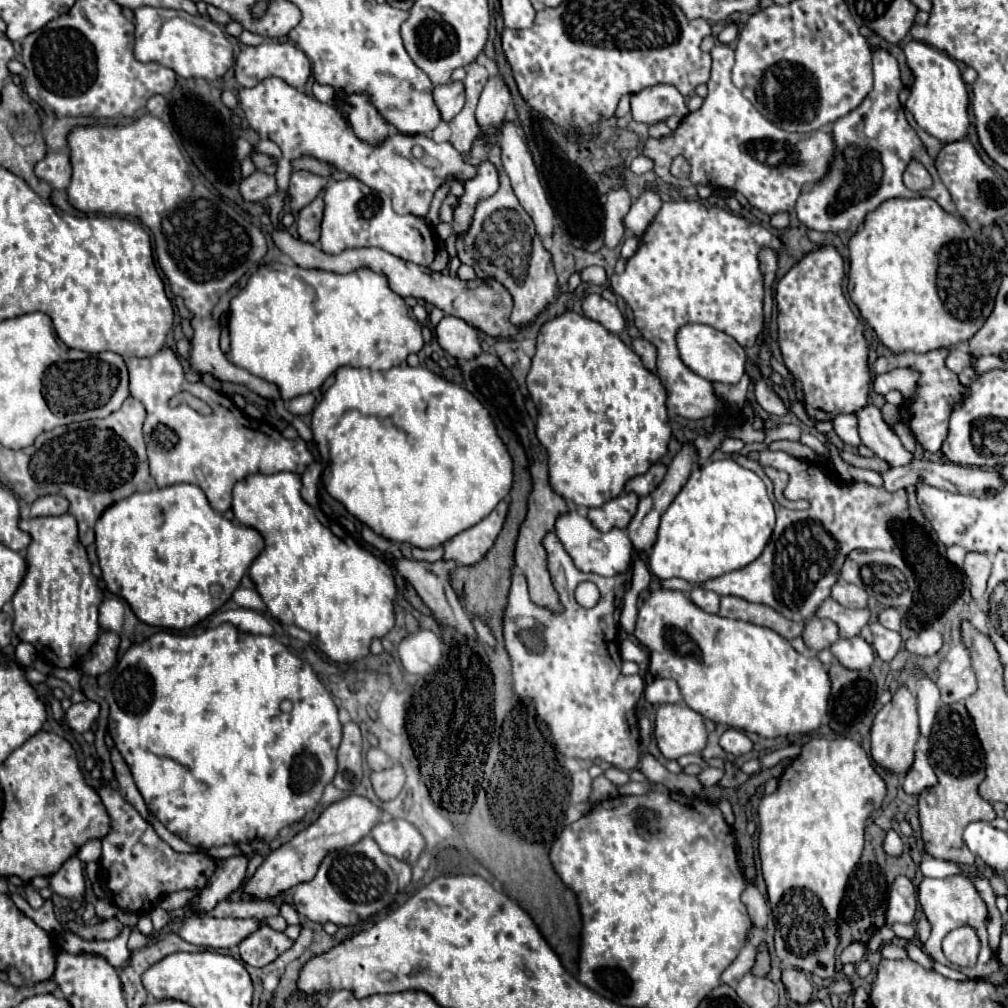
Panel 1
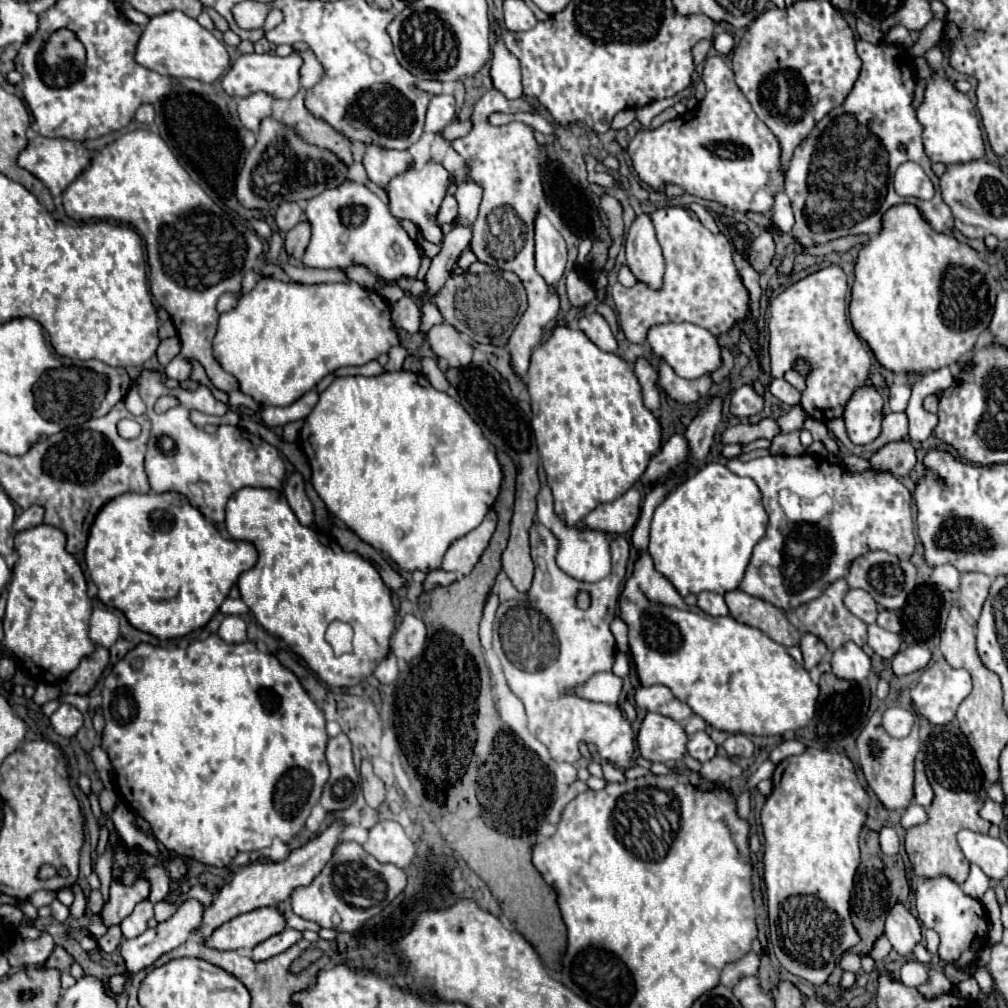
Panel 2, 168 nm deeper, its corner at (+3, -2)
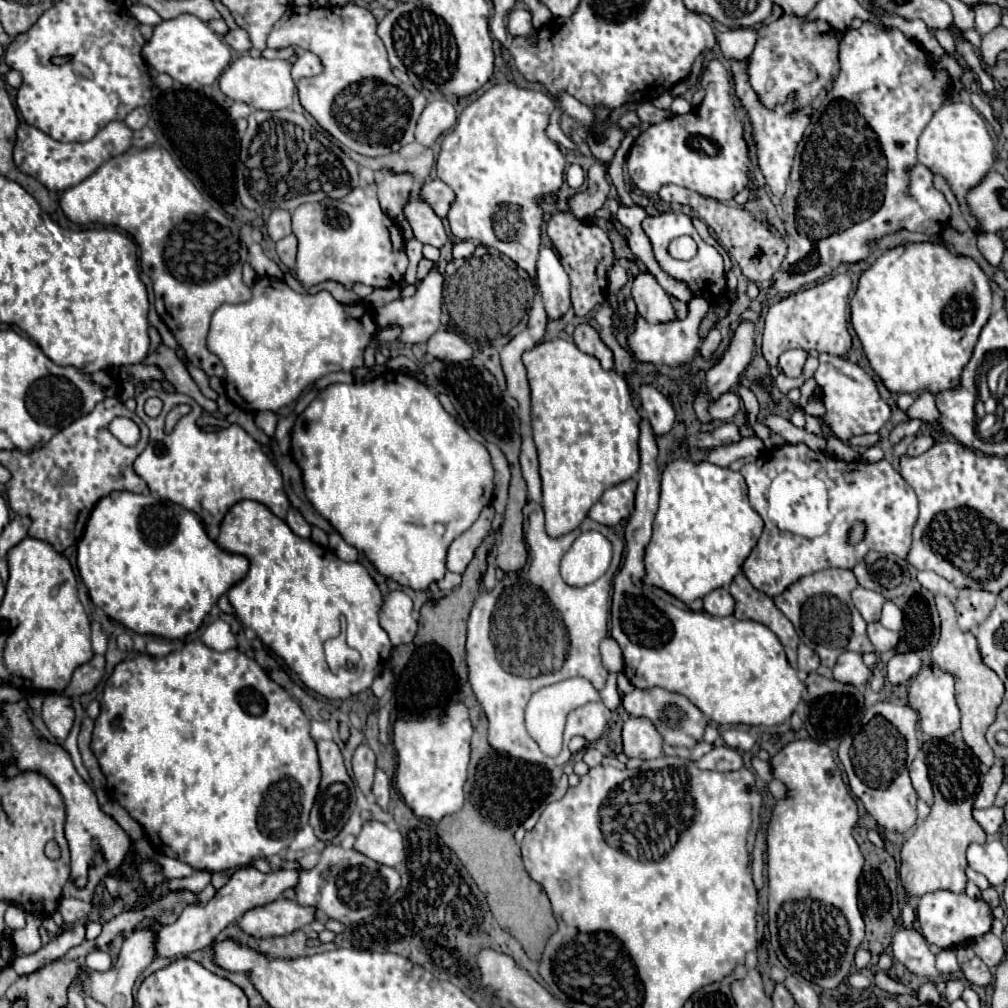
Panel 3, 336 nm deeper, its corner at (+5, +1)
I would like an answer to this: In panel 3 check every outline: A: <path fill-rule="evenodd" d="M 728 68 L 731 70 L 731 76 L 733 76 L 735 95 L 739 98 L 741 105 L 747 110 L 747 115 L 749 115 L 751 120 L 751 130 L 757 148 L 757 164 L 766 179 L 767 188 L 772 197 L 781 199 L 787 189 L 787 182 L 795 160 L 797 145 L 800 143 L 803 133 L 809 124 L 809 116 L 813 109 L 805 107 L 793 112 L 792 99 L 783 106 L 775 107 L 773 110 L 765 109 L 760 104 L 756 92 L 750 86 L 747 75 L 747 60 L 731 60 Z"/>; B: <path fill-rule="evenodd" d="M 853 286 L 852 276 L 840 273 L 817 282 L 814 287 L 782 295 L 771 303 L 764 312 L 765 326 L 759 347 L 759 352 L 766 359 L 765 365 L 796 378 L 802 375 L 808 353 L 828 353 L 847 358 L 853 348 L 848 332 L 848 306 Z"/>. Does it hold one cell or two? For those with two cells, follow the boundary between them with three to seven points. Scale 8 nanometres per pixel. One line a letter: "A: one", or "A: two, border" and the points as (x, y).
A: one
B: two, border (807, 353), (802, 348), (786, 350), (778, 358), (778, 368)

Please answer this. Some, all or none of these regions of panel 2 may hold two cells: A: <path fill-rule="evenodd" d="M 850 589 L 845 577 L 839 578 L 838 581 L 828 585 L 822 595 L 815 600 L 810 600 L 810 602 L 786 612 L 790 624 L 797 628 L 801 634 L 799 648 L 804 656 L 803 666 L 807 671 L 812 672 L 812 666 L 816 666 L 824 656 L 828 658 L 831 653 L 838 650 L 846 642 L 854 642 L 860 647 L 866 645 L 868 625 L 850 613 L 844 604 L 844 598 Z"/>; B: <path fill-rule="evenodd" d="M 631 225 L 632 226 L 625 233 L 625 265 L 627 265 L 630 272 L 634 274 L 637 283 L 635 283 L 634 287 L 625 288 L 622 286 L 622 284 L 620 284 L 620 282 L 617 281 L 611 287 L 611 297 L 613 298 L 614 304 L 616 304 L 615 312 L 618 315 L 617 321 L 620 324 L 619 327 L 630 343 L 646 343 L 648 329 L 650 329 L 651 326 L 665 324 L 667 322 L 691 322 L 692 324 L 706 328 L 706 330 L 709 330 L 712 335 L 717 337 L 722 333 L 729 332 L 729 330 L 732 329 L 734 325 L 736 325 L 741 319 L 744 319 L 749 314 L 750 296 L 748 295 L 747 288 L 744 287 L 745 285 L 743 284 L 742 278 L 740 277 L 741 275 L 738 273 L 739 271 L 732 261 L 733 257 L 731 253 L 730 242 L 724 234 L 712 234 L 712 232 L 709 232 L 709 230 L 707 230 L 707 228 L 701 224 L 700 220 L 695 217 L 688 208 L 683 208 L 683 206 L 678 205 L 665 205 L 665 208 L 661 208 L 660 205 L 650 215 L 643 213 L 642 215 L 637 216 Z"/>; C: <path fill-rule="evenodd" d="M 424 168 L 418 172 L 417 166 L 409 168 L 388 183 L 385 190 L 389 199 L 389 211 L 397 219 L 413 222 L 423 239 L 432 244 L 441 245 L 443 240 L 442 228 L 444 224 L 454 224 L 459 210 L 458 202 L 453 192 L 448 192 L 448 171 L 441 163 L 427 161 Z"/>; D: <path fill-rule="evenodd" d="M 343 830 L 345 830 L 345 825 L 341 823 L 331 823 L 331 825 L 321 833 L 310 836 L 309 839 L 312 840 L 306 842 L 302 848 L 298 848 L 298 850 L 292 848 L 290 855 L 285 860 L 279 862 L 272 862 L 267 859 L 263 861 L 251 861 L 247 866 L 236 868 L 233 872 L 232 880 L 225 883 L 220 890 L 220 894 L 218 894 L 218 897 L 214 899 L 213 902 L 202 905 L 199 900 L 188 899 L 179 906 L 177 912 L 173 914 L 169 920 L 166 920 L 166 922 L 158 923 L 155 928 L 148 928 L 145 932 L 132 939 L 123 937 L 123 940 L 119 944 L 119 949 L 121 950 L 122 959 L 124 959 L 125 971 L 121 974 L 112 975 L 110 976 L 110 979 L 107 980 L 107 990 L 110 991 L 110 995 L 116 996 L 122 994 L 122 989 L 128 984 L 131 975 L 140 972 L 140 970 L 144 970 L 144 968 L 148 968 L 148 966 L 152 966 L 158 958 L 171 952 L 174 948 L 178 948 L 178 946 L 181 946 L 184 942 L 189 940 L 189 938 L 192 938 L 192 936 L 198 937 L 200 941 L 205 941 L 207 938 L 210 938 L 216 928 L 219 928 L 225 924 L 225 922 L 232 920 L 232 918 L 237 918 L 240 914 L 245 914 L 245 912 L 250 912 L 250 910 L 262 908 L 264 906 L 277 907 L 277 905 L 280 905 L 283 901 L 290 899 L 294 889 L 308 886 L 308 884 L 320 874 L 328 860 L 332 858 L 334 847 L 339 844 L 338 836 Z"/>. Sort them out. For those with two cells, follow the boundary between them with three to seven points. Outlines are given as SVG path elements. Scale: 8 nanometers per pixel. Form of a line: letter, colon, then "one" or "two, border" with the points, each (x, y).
A: two, border (801, 635), (806, 632), (815, 635), (823, 643), (829, 654)
B: two, border (650, 215), (664, 259), (662, 286), (652, 289), (642, 281), (637, 282)
C: two, border (448, 192), (441, 199), (435, 217), (440, 226)
D: two, border (203, 905), (201, 920), (193, 930), (193, 935)

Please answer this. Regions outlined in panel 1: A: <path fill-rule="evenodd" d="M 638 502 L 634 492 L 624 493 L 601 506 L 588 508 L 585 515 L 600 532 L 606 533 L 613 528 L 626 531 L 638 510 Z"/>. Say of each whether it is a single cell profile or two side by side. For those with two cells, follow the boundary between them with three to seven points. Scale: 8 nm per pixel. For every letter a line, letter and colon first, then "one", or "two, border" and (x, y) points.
A: one

